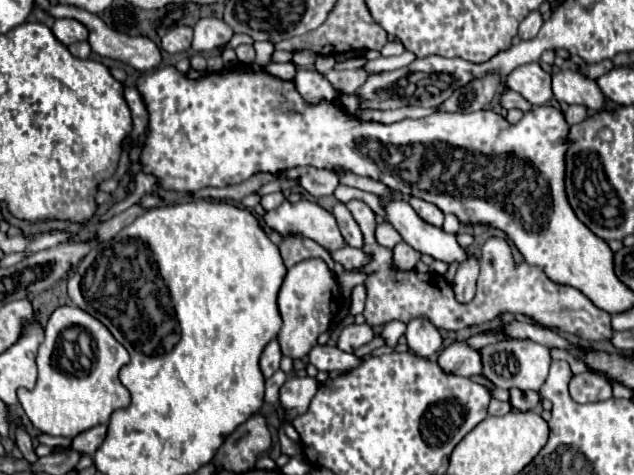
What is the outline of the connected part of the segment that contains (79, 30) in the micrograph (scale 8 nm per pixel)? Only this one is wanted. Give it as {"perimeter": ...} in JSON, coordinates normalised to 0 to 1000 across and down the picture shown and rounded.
{"perimeter":[[[88,40],[82,69],[88,82],[101,95],[114,95],[120,86],[136,86],[139,82],[139,61],[120,40]]]}

